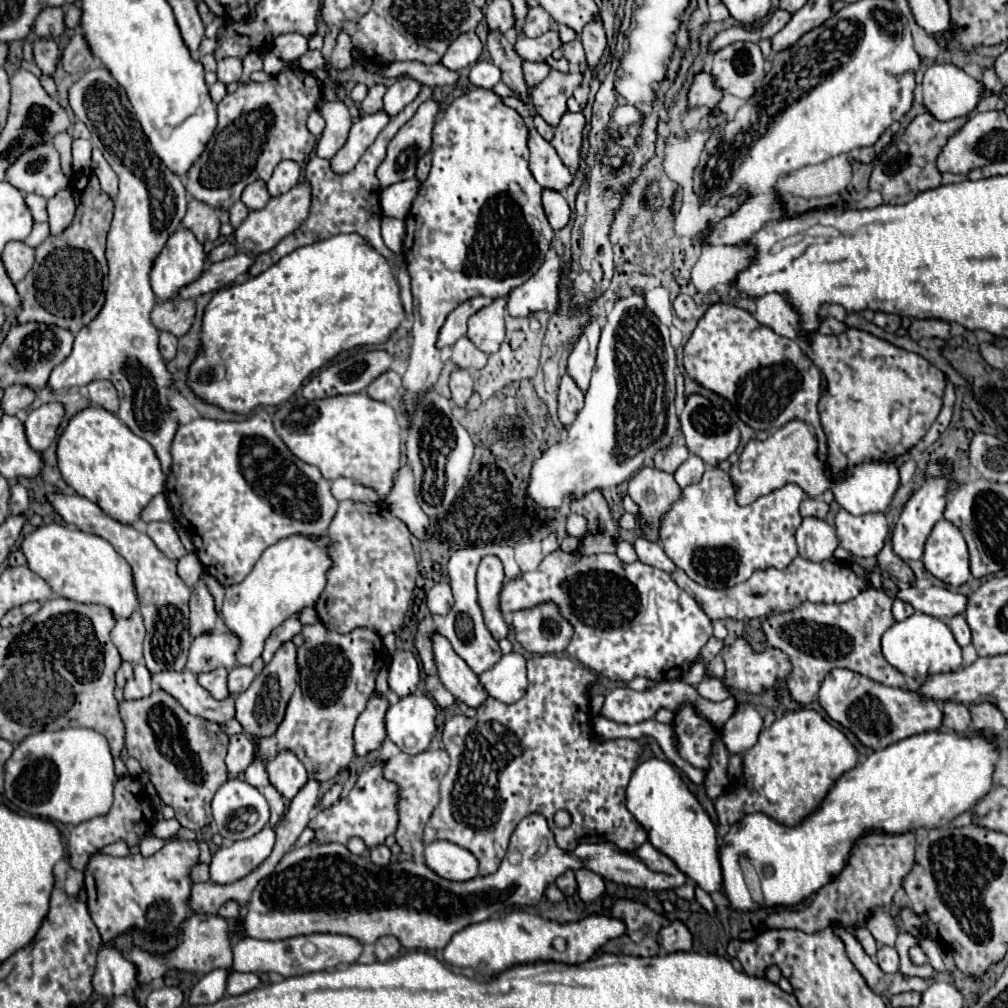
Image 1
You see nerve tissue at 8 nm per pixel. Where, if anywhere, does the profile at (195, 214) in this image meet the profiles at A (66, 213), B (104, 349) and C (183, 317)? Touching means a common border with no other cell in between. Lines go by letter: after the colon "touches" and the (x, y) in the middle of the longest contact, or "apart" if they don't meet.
A: apart
B: touches (184, 213)
C: apart

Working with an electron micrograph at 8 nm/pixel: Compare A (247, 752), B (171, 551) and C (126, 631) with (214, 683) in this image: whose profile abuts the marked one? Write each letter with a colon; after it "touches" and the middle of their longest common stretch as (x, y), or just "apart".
A: apart
B: apart
C: apart

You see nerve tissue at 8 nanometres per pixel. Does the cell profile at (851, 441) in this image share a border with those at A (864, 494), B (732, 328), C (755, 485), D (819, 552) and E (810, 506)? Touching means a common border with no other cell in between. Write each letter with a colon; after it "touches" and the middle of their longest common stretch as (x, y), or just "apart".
A: touches (862, 462)
B: touches (819, 399)
C: touches (827, 474)
D: apart
E: apart

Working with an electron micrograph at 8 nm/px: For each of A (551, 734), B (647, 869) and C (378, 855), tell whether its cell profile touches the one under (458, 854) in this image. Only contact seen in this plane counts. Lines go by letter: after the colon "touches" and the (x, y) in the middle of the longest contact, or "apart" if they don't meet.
A: touches (459, 846)
B: touches (447, 878)
C: apart

